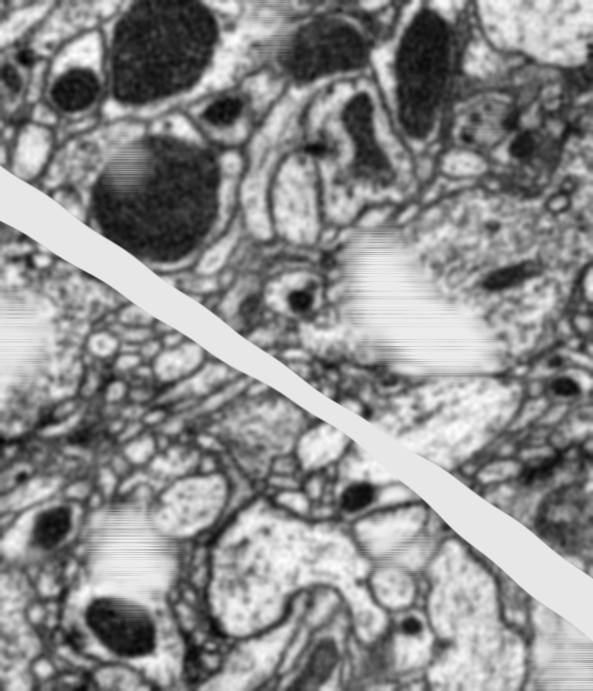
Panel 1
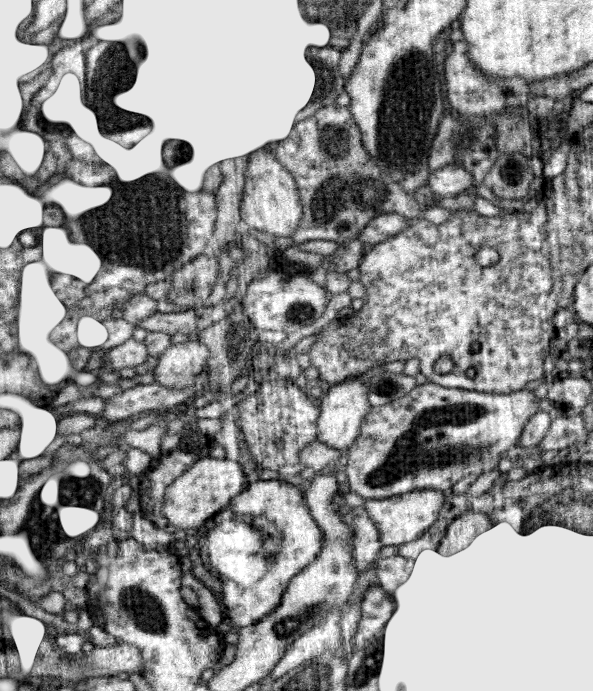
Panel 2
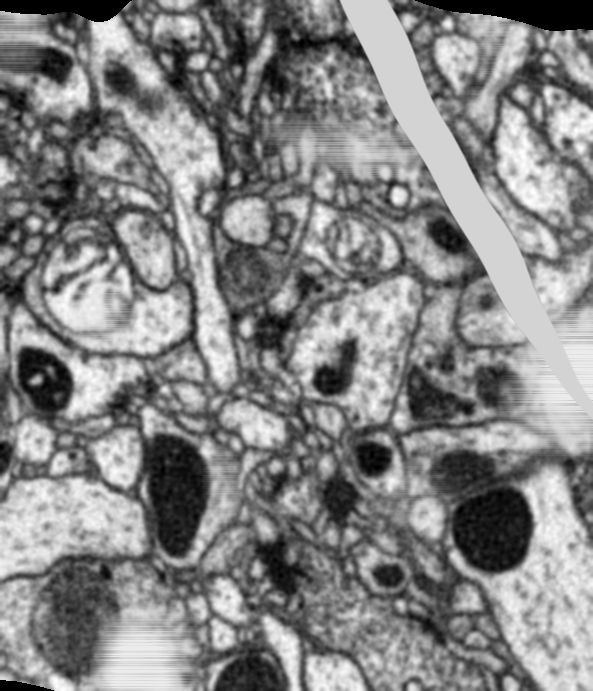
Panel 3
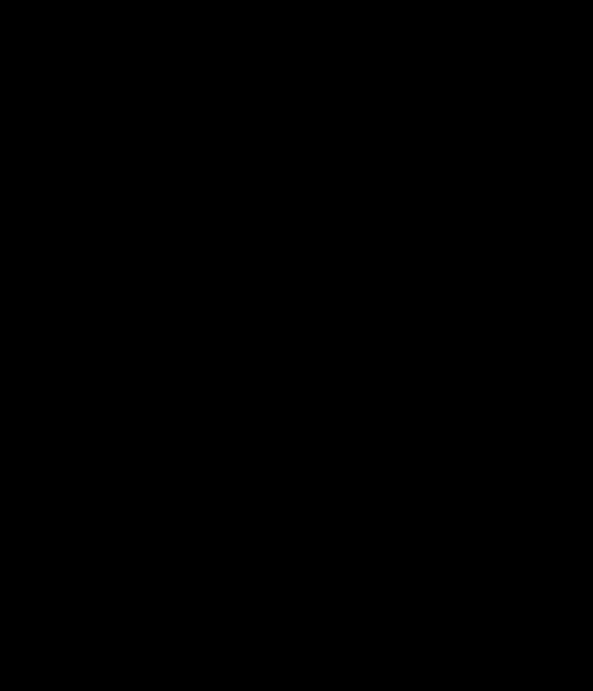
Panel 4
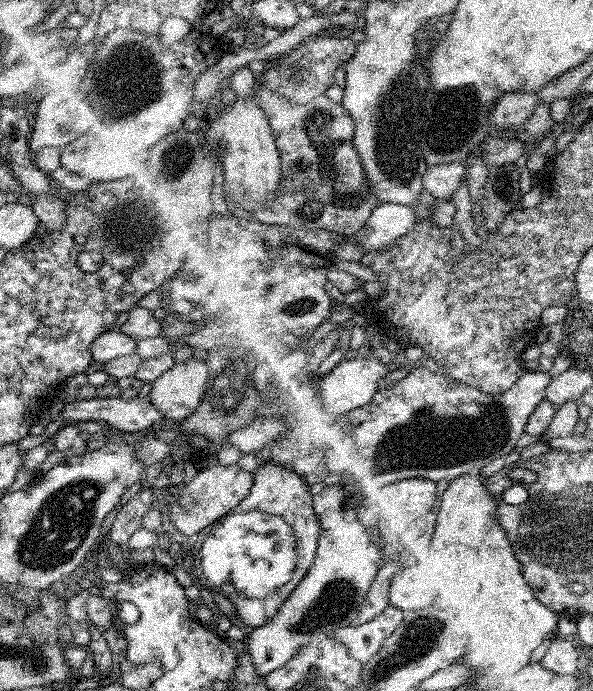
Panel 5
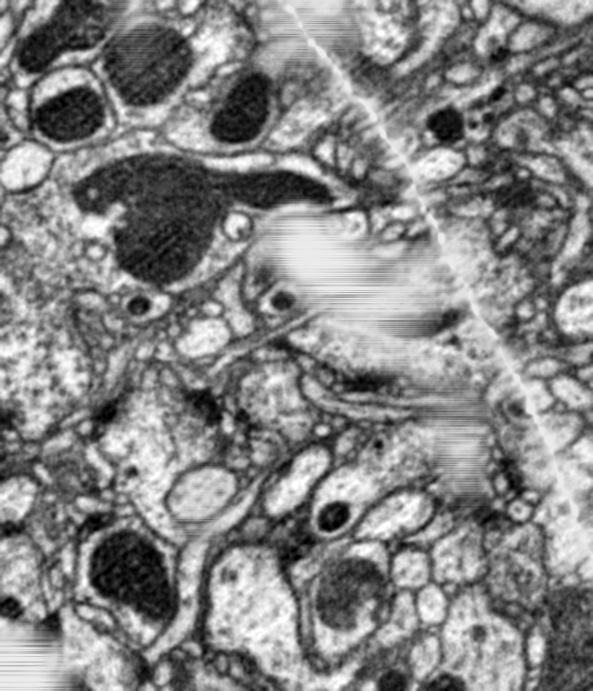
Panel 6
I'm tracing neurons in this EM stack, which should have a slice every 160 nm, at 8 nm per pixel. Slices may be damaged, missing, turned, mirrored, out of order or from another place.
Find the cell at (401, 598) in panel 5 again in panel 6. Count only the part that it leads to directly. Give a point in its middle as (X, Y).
(410, 570)

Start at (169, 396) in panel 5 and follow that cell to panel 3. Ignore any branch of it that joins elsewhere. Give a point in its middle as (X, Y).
(247, 220)

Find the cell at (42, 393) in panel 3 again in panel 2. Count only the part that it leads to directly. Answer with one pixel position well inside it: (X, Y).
(328, 583)

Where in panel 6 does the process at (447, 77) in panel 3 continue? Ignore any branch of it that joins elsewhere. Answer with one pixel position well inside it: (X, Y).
(23, 168)

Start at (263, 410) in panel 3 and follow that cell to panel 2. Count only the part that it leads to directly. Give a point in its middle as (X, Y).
(341, 410)

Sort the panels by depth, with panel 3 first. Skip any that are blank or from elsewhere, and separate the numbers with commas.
3, 5, 2, 1, 6

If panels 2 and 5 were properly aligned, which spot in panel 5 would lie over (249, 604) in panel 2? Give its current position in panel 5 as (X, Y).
(255, 611)

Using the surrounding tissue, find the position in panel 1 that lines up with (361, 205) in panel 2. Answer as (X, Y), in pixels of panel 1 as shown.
(370, 192)

